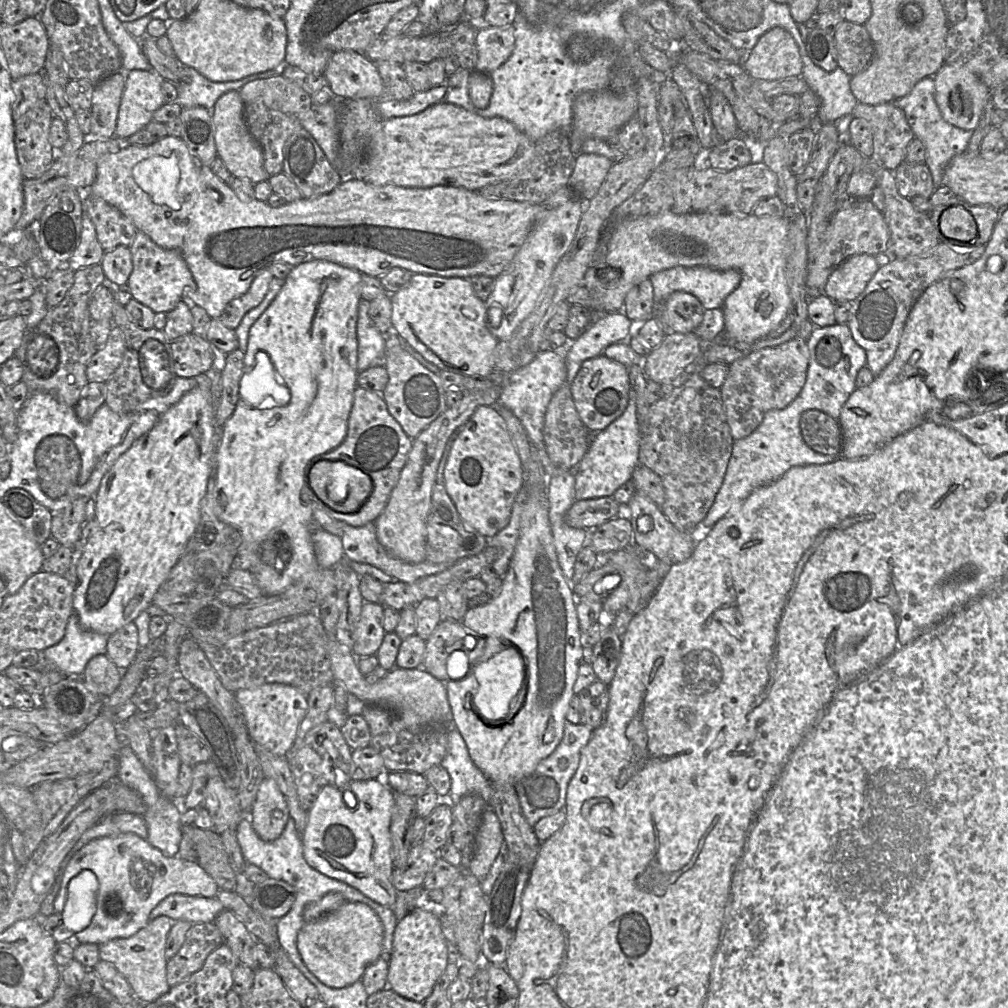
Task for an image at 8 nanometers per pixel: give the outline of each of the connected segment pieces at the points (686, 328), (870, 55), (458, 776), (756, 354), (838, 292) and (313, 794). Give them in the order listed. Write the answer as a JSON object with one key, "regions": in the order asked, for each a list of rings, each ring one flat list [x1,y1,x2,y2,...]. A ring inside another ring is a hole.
{"regions":[[[676,291,663,304,666,321,674,333,694,332,702,323,705,308,692,294]],[[843,20,833,33,838,66,850,77,866,69,874,58,874,44,864,25]],[[456,728,448,732,448,748,440,765,451,778,449,794,440,797,440,803,448,803,452,808,468,794,478,794,486,803,490,801,492,784,470,758,466,743]],[[795,337,778,346,746,352,729,365,727,377,719,389,734,440,750,435,767,411,783,409,799,395,806,381,808,363,807,340]],[[873,255,850,256,830,274,823,293,833,301,853,301,863,292,878,269]],[[326,721,307,733,297,752,290,755,289,766,294,776,300,805,308,813,323,787,339,786,351,781,352,751,347,745,341,729,335,724],[304,774,312,776,312,782,309,785,302,782]]]}

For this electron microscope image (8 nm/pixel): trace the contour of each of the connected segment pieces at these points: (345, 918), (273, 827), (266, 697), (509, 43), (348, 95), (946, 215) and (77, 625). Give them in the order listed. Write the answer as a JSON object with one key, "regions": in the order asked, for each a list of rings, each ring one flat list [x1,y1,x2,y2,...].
{"regions":[[[345,902,337,910,317,920,304,922,297,935,297,949,308,970,322,984,343,988,361,980,367,966,381,957,383,937,383,924,370,906,361,902]],[[265,777,250,812,254,831,263,841,272,842,280,837,289,818,287,801,276,781]],[[267,683,255,688,240,689,235,693,235,698,253,744,263,746,277,756,286,757,307,714,307,695,291,685]],[[479,26,476,46,478,59,476,70,491,73,511,56,515,46,515,29,510,26]],[[352,50,333,52,324,70,323,76,327,79,332,99,360,99,368,98,374,101,382,100,387,96,384,83,373,61]],[[963,206,949,207,939,218,941,233,950,239,969,242,977,236,977,224]],[[73,613,63,639,42,651,42,661,65,677,82,678,88,662,107,653,108,639,108,635,85,629,77,613]]]}

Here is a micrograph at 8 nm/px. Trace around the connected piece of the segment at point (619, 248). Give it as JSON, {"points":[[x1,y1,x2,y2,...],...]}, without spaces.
{"points":[[667,210,662,214,652,217,642,217,637,219,629,219,620,222,606,234,607,236,607,253,605,260,601,264,596,266,590,266,584,276,583,286,587,288,590,294,600,302,601,311,592,311,592,322,597,321,603,316,603,314,621,312,624,308,624,302,628,292,636,285,641,283,645,279,649,279,651,275,660,272,662,270,682,266,682,267,708,267,715,270,726,271,735,269,741,274,741,281,737,288,733,290,725,299,722,310,724,313,725,332,735,345,739,345,743,353,747,351,747,348,753,345,755,342,768,336,770,332,775,330,778,325,788,315,791,299,789,295,789,289,786,280,785,266,786,266,786,253,787,253,787,234,788,225,784,217,780,216,768,216,758,217,754,214,735,214,735,213,687,213,687,214,675,214,671,210]]}

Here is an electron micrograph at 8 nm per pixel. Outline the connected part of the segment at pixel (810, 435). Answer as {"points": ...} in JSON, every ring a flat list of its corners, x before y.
{"points":[[806,410,799,426,804,442,812,450,823,455,841,455,843,436,839,421,819,410]]}

